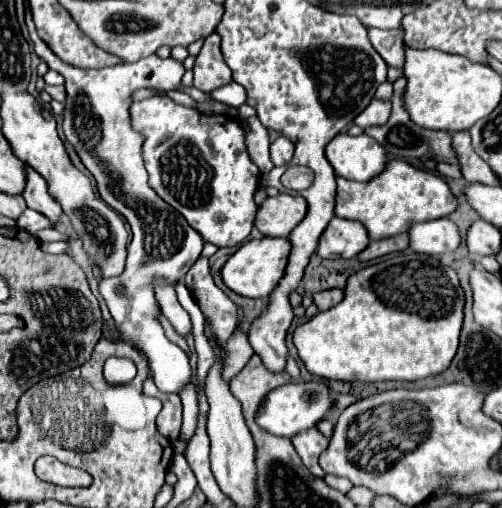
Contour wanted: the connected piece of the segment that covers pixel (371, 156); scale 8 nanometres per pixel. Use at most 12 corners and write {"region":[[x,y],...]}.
{"region":[[338,133],[326,145],[336,175],[372,179],[388,161],[368,135]]}

